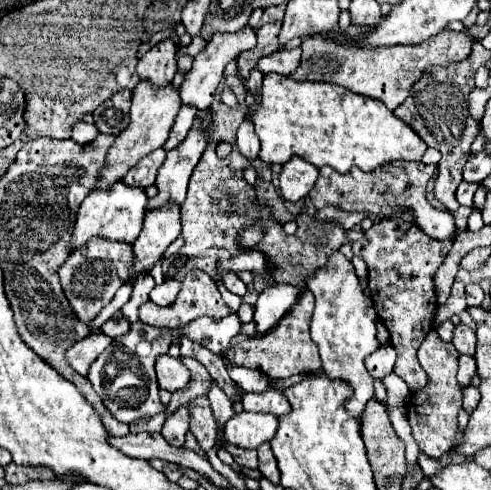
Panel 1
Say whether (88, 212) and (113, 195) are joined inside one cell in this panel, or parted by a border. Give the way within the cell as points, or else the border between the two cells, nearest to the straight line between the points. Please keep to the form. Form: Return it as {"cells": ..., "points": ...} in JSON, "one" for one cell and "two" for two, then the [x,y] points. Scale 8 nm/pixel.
{"cells":"one","points":[[107,202]]}

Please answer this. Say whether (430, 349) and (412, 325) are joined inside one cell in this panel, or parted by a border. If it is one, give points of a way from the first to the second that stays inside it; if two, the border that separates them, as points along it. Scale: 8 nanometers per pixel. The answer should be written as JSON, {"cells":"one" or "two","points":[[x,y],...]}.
{"cells":"two","points":[[412,396],[418,395],[418,392],[421,392],[422,388],[425,388],[428,383],[428,375],[418,360],[418,350],[425,337],[434,330]]}

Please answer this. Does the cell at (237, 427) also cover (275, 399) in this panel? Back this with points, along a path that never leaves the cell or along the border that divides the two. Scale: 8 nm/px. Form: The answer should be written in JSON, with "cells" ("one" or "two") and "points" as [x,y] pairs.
{"cells":"two","points":[[241,408],[242,410],[253,413],[270,413],[276,415],[279,418]]}

